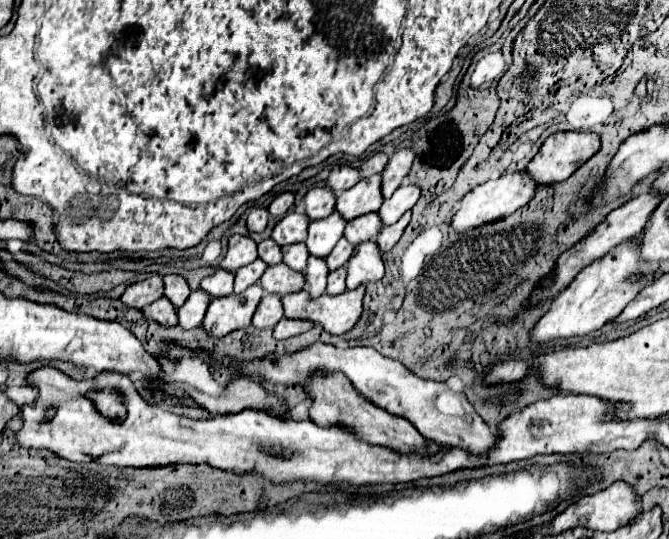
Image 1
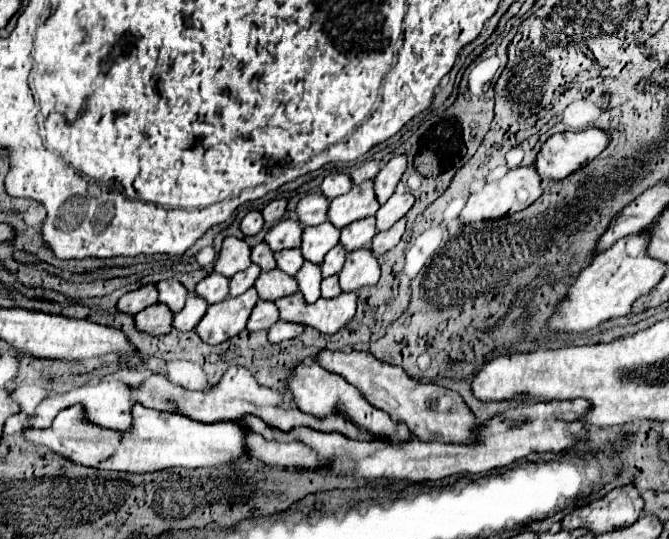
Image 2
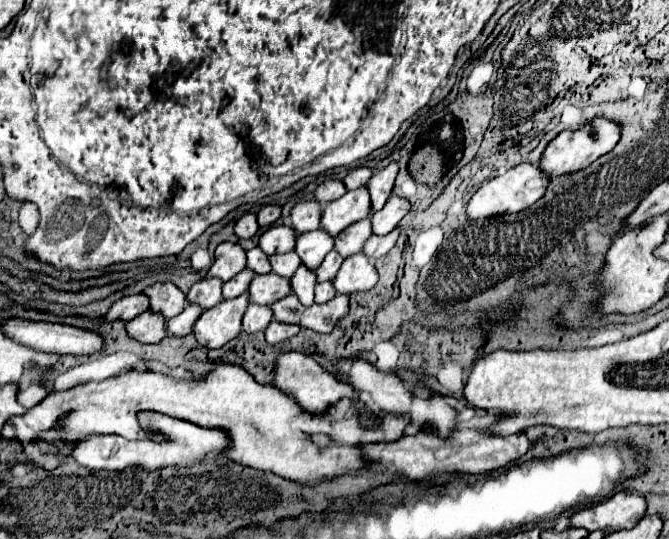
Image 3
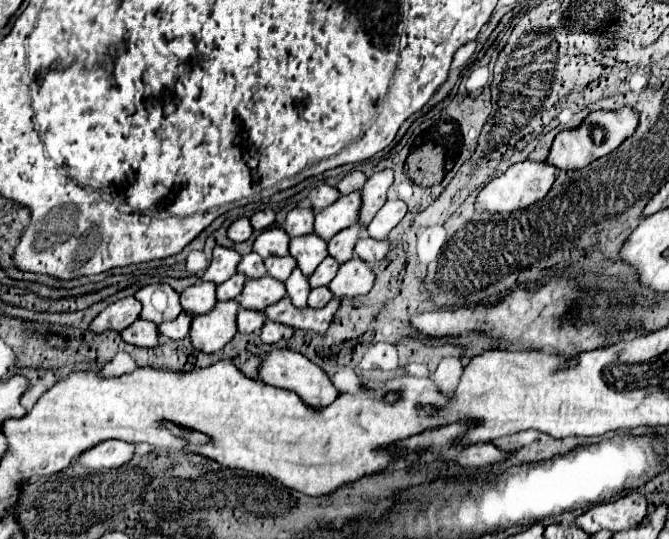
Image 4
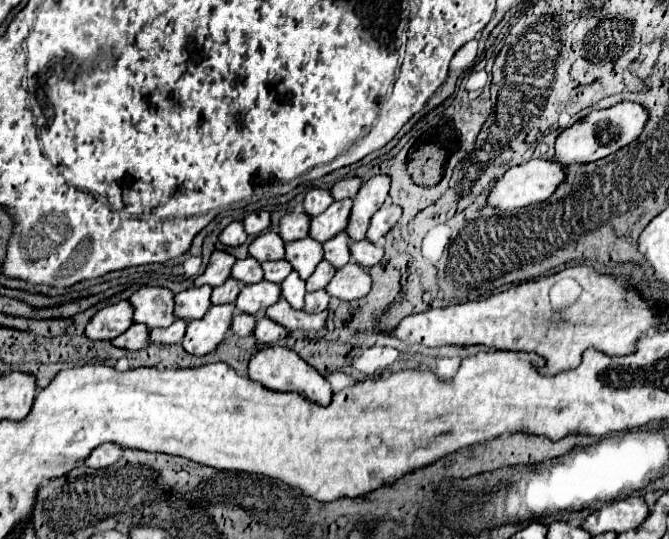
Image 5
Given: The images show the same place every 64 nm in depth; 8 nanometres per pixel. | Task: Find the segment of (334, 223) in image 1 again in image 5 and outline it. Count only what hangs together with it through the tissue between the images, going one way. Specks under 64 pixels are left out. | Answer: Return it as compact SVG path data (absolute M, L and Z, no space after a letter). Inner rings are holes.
M310 236L304 238L304 240L288 242L286 244L286 260L294 266L294 270L298 270L300 278L306 280L308 276L312 276L318 262L324 260L322 244L312 240Z

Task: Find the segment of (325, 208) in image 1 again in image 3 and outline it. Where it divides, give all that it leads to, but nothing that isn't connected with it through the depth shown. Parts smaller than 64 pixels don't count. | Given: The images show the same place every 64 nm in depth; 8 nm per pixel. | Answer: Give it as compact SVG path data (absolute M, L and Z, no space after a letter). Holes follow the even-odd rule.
M302 200L302 202L298 202L292 208L292 226L294 226L296 234L316 230L320 226L322 208L324 206L320 206L318 200Z

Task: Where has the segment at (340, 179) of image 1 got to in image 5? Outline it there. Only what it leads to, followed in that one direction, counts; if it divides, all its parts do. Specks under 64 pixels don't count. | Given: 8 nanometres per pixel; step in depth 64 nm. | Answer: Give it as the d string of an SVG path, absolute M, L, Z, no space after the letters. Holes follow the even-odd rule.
M312 188L306 198L304 198L304 212L308 216L318 216L322 214L330 204L334 202L334 196L330 190L324 188Z

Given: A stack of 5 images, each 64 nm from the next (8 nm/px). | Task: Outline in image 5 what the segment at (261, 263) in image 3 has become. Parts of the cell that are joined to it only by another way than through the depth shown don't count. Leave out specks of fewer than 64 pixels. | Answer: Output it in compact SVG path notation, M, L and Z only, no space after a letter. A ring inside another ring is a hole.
M248 256L244 260L236 260L236 264L232 266L232 278L246 284L254 284L264 278L264 270L256 258Z

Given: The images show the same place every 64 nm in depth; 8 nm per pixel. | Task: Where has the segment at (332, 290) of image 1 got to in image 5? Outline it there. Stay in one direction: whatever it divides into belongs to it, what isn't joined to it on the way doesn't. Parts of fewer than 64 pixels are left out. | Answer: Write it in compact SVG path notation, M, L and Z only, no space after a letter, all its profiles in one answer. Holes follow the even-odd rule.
M316 290L316 292L308 292L306 294L306 304L304 310L306 312L322 312L326 310L330 304L330 296L326 290Z

